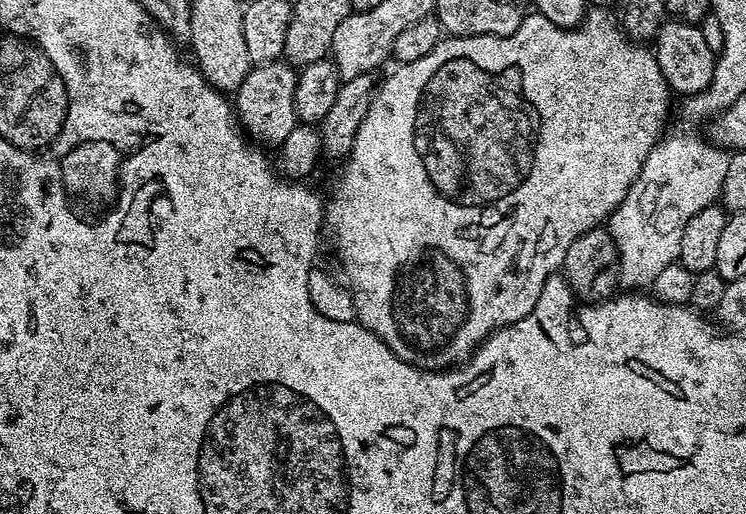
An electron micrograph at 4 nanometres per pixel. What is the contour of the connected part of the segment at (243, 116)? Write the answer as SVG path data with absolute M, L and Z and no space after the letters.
M284 60L255 65L235 92L234 110L237 121L261 145L279 146L286 140L290 131L296 128L298 121L294 106L294 90L297 89L297 75L297 71Z

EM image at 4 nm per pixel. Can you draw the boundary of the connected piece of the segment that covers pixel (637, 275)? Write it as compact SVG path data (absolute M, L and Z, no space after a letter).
M676 132L660 139L650 150L646 162L642 162L642 170L638 178L634 178L626 198L622 198L606 221L620 259L618 280L623 287L624 284L628 287L625 289L647 289L665 266L677 263L679 240L686 222L720 199L729 153L700 136Z

